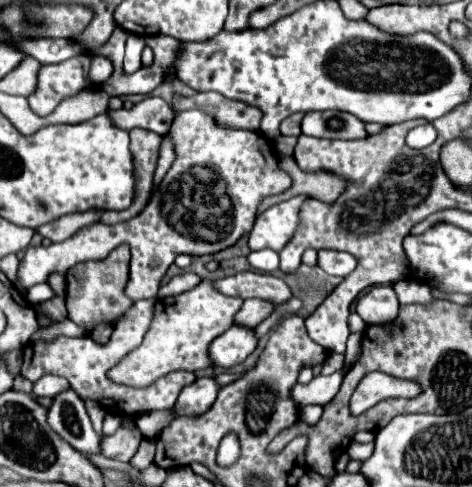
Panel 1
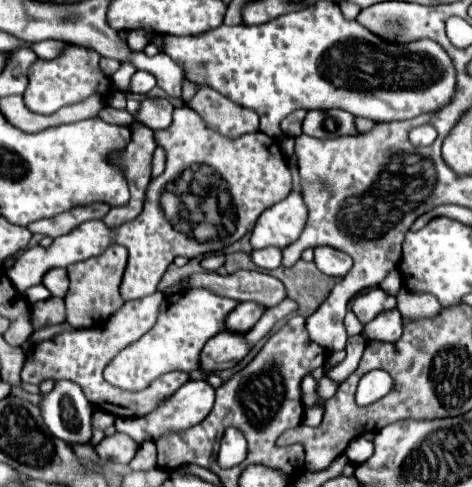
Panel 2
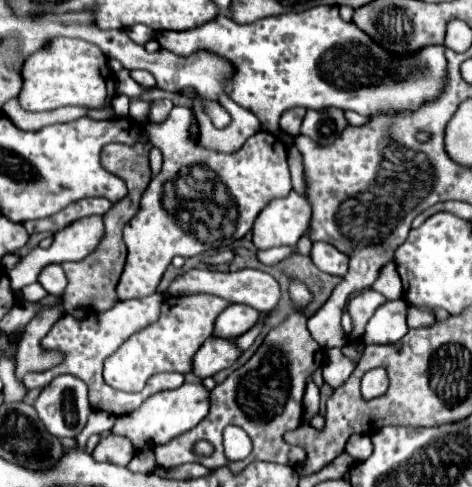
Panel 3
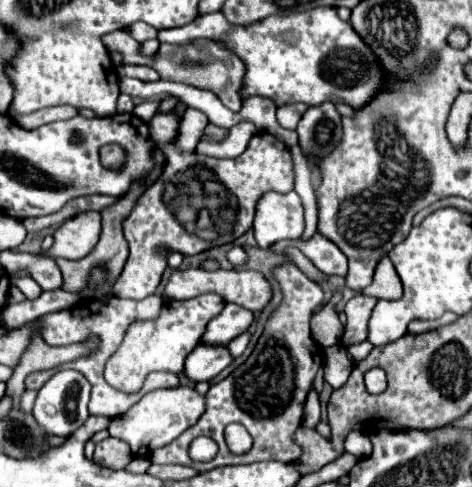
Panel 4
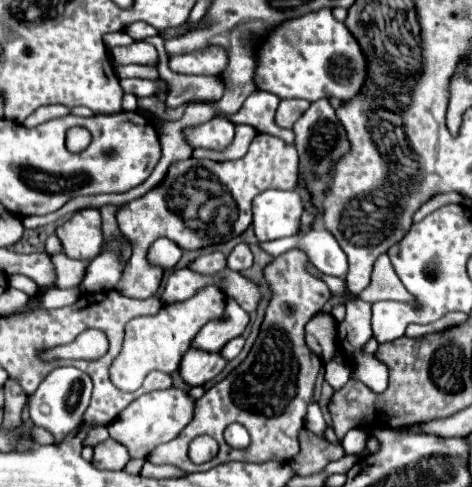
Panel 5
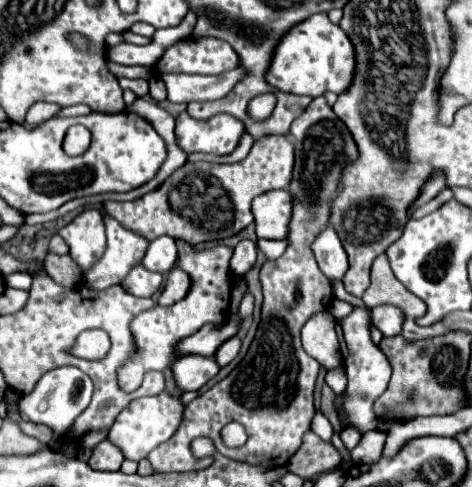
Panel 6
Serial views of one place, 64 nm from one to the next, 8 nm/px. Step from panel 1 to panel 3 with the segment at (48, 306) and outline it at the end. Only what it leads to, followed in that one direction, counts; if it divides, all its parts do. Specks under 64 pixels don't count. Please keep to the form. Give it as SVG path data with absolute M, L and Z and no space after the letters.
M62 306L46 308L24 328L24 334L20 338L20 348L16 354L16 378L20 382L28 372L44 372L64 360L60 352L46 350L40 342L56 322L56 314L64 314L64 308Z

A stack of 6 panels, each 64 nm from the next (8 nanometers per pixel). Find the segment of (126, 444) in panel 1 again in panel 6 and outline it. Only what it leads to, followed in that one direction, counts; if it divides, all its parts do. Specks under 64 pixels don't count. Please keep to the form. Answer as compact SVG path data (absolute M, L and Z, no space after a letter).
M104 440L94 448L88 466L94 470L120 470L122 462L124 454L110 440Z

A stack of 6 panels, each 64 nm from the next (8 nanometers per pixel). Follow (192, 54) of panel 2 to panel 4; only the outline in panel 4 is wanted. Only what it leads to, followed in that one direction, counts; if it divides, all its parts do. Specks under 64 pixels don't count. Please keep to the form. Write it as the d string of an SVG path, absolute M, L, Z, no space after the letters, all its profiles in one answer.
M314 8L308 12L298 12L298 14L288 14L288 16L270 16L268 20L262 20L250 26L230 26L220 12L214 12L214 14L198 16L186 26L166 28L158 32L158 40L170 42L170 44L174 42L186 44L196 38L220 40L244 60L248 72L244 76L242 98L258 94L258 96L272 98L276 106L284 106L292 102L304 102L308 106L316 106L322 102L344 102L352 108L360 108L382 86L382 72L380 72L376 56L372 56L372 50L360 40L354 28L348 22L338 18L334 8Z

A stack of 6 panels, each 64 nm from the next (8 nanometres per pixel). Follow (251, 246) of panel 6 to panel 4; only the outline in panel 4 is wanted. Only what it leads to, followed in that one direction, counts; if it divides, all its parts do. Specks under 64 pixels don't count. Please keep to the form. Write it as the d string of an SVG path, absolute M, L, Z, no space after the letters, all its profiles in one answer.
M234 246L234 248L228 252L228 260L232 262L234 268L238 268L238 266L244 266L244 264L248 262L248 254L244 252L242 246Z

